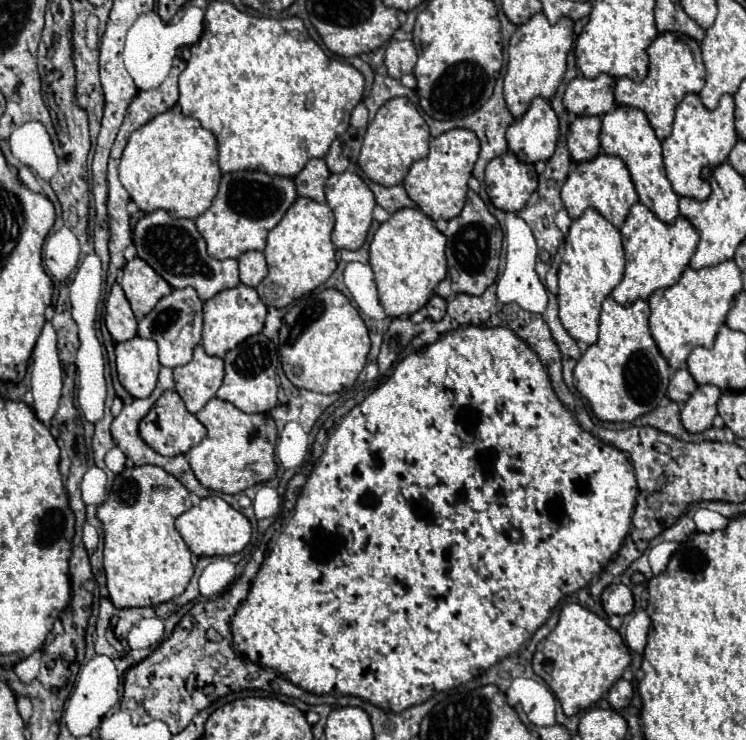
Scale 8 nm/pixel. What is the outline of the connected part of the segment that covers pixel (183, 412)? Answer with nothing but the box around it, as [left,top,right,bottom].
[140,391,206,457]

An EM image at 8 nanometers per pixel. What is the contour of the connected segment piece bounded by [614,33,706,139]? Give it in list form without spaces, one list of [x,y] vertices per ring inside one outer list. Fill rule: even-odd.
[[[660,33],[650,47],[646,49],[650,57],[650,67],[648,67],[648,77],[640,83],[620,77],[614,87],[616,103],[636,107],[646,113],[650,125],[656,131],[658,139],[666,139],[672,131],[672,119],[674,119],[674,109],[680,103],[680,99],[686,93],[700,93],[704,87],[704,63],[700,55],[700,45],[692,37],[684,37],[682,33]]]

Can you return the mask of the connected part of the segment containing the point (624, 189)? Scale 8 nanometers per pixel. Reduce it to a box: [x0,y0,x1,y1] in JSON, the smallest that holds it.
[562,153,638,229]

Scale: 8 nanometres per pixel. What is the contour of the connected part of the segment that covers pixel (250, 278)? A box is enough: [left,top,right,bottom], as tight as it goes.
[238,251,268,287]

